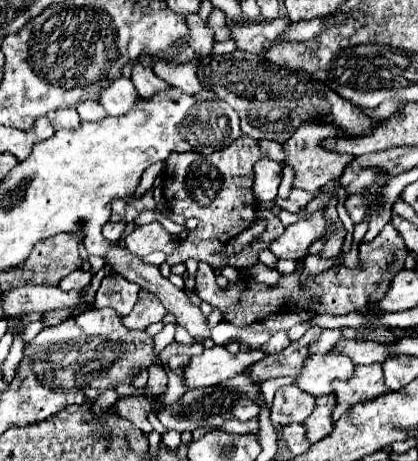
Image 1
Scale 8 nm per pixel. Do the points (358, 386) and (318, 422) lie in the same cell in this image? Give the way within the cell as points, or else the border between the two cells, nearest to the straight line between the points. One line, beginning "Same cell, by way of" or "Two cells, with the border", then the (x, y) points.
Two cells, with the border (332, 392), (336, 395), (336, 407), (335, 409), (333, 409), (332, 414), (332, 420), (335, 423)

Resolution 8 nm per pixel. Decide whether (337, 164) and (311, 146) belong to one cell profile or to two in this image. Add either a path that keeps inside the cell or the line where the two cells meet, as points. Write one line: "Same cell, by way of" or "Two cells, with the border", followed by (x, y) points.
Same cell, by way of (325, 158)

